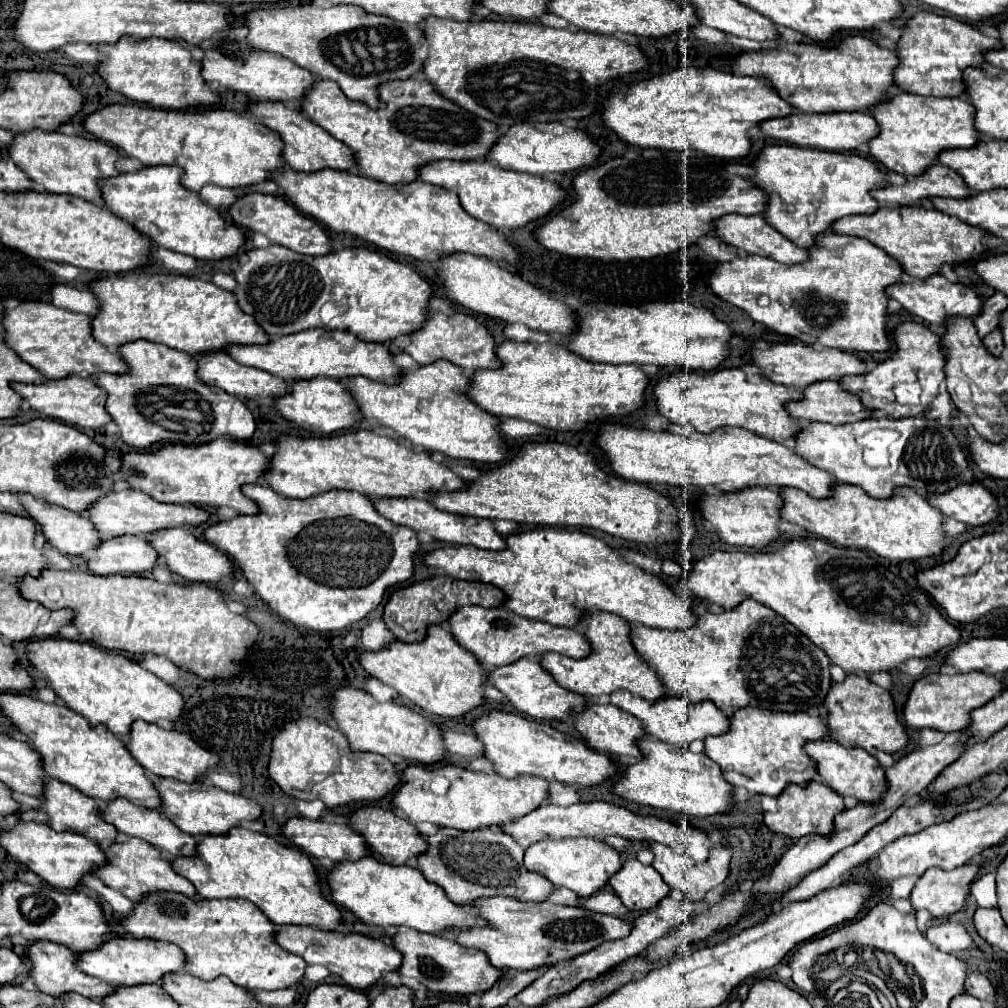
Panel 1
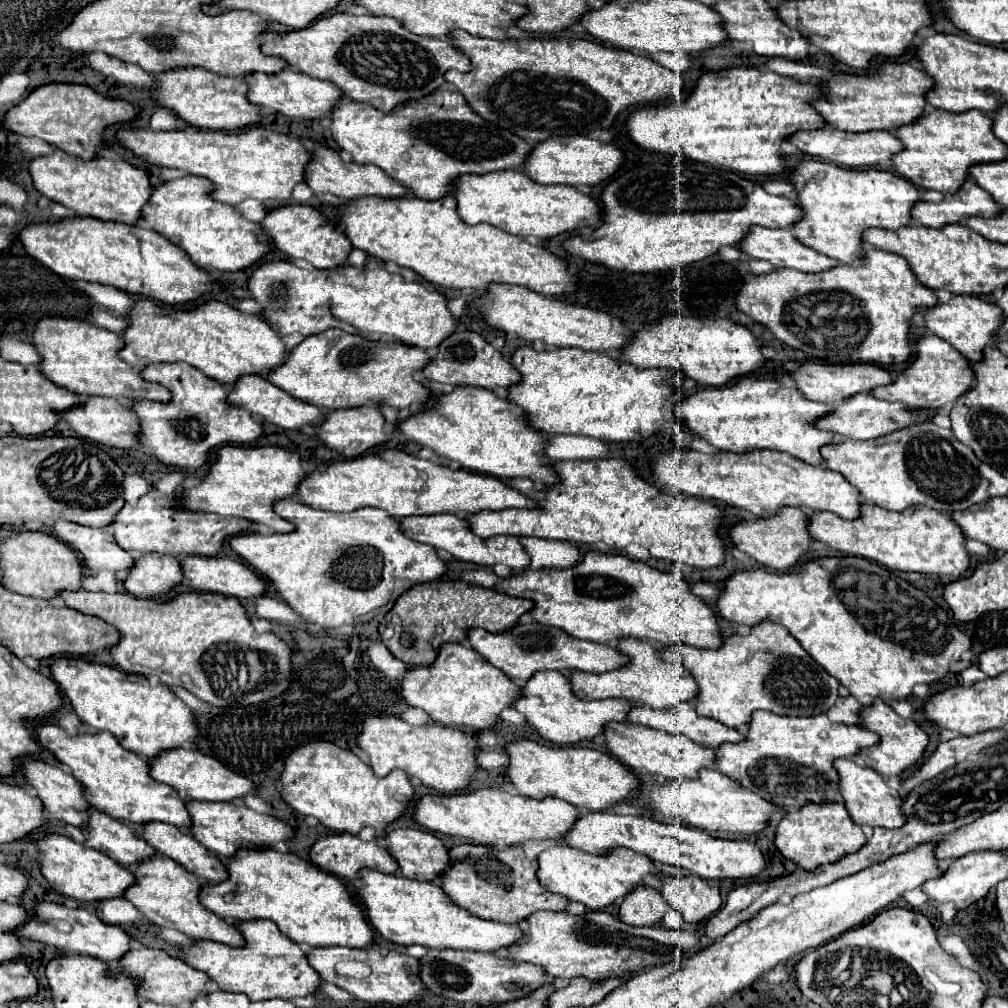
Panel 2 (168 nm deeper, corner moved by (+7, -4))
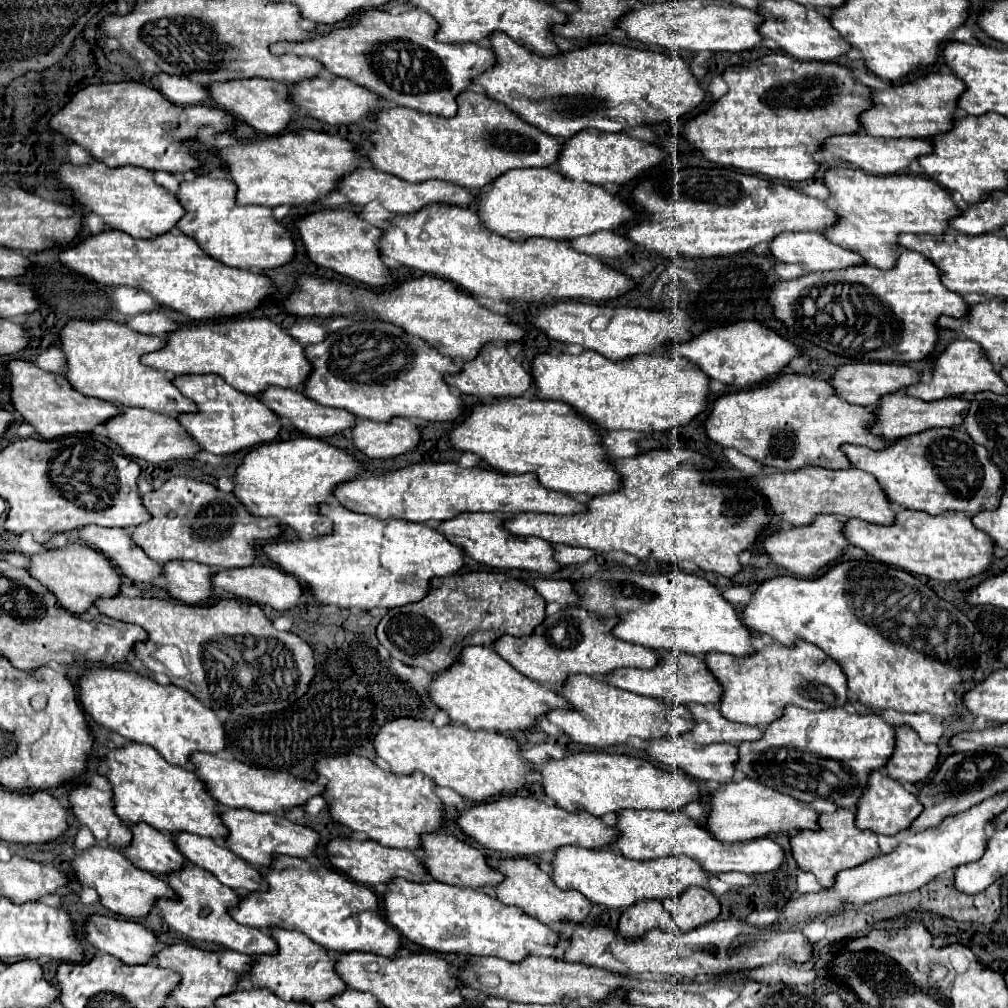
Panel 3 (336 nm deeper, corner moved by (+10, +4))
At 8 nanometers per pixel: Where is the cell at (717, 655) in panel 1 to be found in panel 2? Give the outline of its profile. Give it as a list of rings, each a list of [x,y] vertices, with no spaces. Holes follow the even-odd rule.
[[[769,620],[751,626],[751,632],[747,636],[723,636],[723,644],[715,650],[695,646],[667,646],[659,652],[659,658],[663,658],[663,662],[681,660],[699,686],[699,692],[695,696],[695,710],[727,726],[741,728],[749,724],[753,710],[769,710],[781,716],[815,716],[831,708],[837,700],[839,682],[829,676],[781,624]]]

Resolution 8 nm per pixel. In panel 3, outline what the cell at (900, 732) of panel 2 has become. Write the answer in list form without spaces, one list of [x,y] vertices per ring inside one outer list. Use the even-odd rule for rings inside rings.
[[[896,728],[896,754],[888,760],[888,776],[898,782],[922,784],[928,782],[938,768],[940,750],[934,744],[924,744],[912,728]]]

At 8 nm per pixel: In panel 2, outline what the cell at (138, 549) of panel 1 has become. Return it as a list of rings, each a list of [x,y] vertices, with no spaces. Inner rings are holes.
[[[151,552],[135,558],[123,578],[123,586],[129,594],[141,598],[167,596],[181,582],[181,578],[183,574],[177,558]]]

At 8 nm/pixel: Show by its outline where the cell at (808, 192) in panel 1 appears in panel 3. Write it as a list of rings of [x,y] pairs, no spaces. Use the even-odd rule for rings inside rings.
[[[830,168],[824,176],[832,198],[828,206],[840,214],[838,226],[824,230],[824,236],[838,246],[860,254],[868,264],[876,268],[894,268],[898,258],[898,236],[902,232],[934,234],[942,236],[950,228],[950,220],[960,216],[960,208],[954,204],[952,194],[930,178],[922,176],[872,176],[864,170]]]

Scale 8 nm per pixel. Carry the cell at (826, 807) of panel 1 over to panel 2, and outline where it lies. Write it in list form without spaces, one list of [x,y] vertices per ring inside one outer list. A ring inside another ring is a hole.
[[[807,802],[797,812],[787,812],[775,832],[775,846],[779,852],[805,870],[815,870],[819,864],[835,862],[841,856],[859,850],[865,842],[867,840],[861,826],[851,820],[841,802]]]

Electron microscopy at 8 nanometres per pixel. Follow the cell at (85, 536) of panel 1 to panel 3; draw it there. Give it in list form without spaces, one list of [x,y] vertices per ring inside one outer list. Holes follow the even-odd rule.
[[[86,526],[78,530],[80,538],[100,550],[118,570],[132,582],[154,584],[162,576],[162,564],[154,562],[146,556],[146,552],[136,546],[124,528],[100,528],[100,526]]]

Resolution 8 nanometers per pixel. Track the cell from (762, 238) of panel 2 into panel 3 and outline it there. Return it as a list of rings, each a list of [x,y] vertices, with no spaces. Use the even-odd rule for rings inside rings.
[[[820,232],[780,234],[780,238],[770,242],[770,250],[776,260],[800,264],[808,272],[828,272],[866,264],[860,254],[840,248]]]

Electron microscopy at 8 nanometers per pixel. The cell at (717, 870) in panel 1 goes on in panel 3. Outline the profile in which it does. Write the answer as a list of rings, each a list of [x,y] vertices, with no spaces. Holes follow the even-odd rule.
[[[704,888],[686,890],[680,896],[680,900],[674,902],[674,906],[666,904],[666,908],[672,912],[680,934],[692,932],[698,926],[704,926],[704,924],[712,922],[720,914],[718,898]]]

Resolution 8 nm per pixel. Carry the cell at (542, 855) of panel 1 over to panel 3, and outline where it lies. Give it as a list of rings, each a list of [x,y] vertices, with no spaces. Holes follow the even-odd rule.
[[[560,848],[552,862],[554,884],[564,890],[578,890],[590,902],[612,908],[626,910],[640,900],[678,900],[688,888],[708,888],[708,876],[698,862],[690,858],[658,858],[652,862],[636,862],[614,854],[610,850],[586,850],[586,848]]]

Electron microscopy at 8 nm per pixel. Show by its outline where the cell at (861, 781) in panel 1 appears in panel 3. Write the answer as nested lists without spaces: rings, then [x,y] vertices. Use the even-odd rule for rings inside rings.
[[[876,772],[876,774],[872,774],[872,782],[858,804],[856,826],[860,830],[870,830],[870,832],[884,834],[884,836],[896,836],[904,830],[908,830],[912,826],[912,822],[920,816],[922,810],[924,810],[924,806],[918,802],[918,798],[914,794],[910,794],[900,782],[888,778],[882,772]]]

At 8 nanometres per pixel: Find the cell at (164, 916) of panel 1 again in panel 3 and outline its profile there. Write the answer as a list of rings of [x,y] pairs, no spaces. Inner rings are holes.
[[[272,928],[272,938],[278,942],[278,954],[254,958],[252,968],[248,970],[248,974],[244,974],[246,978],[252,980],[252,984],[272,990],[286,1002],[290,1000],[294,1002],[332,1000],[336,994],[342,994],[344,990],[348,990],[346,982],[334,970],[336,958],[330,956],[330,952],[324,950],[320,944],[312,942],[304,934],[296,934],[292,930],[284,932],[280,928]]]

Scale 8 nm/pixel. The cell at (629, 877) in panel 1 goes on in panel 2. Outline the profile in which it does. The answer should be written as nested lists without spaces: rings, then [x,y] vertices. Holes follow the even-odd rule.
[[[639,884],[627,894],[619,906],[619,918],[633,926],[655,926],[661,922],[667,902],[661,894],[645,884]]]

